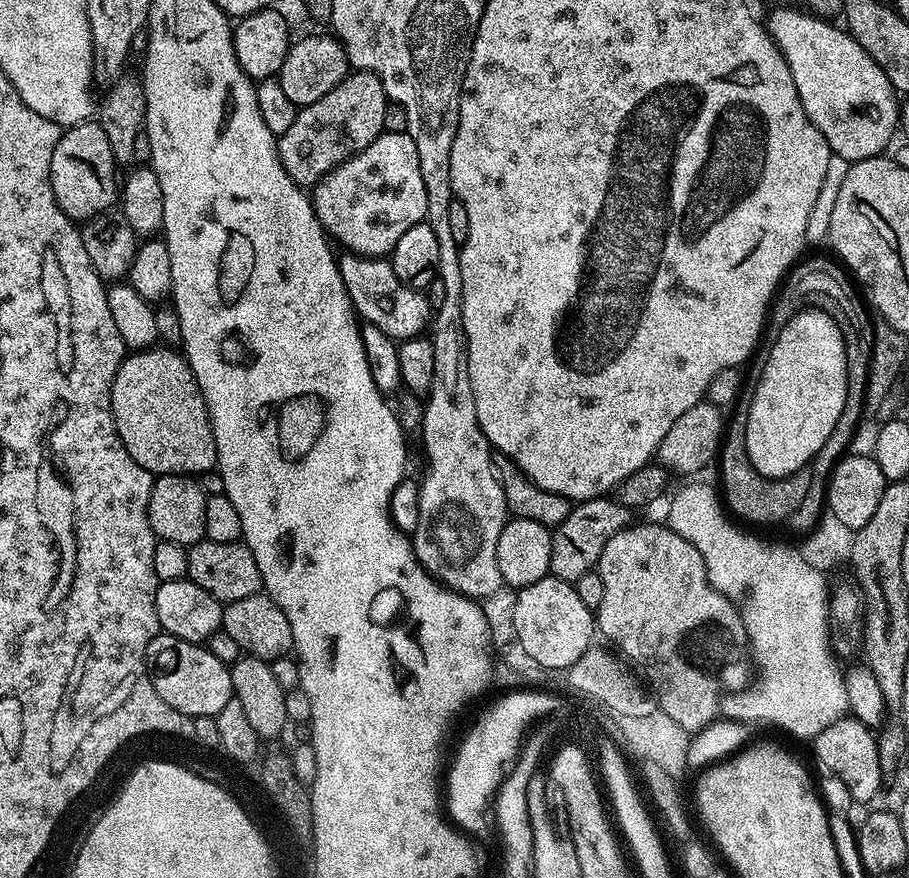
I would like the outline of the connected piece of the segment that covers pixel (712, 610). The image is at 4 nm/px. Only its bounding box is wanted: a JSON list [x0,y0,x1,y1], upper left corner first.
[595,522,750,734]

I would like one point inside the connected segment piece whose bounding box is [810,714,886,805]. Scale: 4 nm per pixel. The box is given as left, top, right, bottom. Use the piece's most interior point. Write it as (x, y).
(847, 748)

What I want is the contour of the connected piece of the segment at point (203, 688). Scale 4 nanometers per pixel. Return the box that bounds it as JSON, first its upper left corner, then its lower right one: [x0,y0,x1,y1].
[144,634,232,717]

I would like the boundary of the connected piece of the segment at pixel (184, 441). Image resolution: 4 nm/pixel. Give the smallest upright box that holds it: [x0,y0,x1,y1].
[112,346,216,478]

